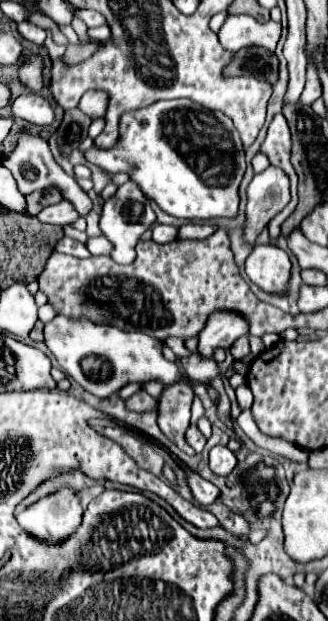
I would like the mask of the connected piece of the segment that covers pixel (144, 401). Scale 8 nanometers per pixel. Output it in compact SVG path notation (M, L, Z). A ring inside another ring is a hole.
M139 391L135 393L131 399L127 399L129 409L137 409L137 411L145 411L145 409L155 409L157 407L157 399L153 399L149 393Z

